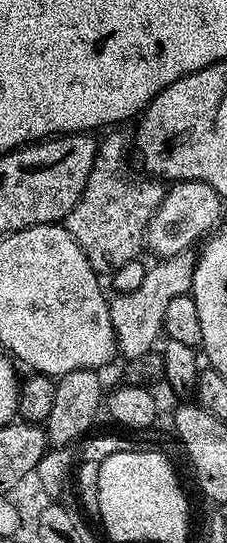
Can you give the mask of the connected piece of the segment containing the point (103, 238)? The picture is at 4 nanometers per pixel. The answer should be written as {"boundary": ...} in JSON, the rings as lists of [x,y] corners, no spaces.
{"boundary":[[[113,129],[97,145],[97,156],[93,171],[81,194],[81,200],[67,213],[63,226],[83,249],[91,261],[94,271],[112,273],[119,265],[138,258],[145,247],[145,234],[149,228],[149,218],[159,209],[167,187],[162,180],[148,174],[133,176],[129,172],[129,151],[131,155],[131,135],[125,129]]]}

